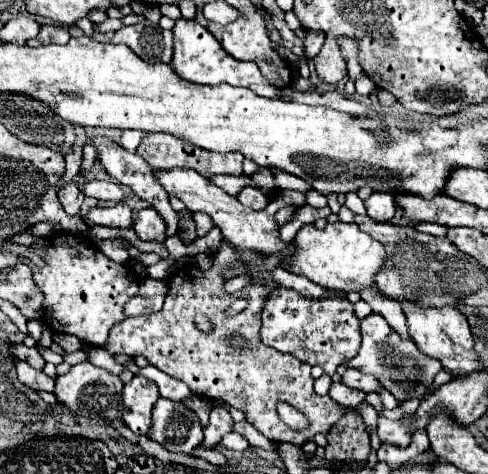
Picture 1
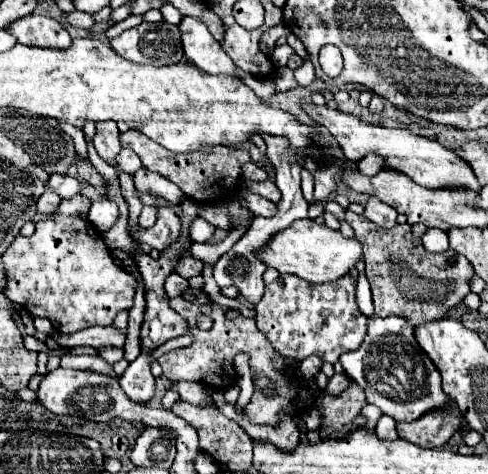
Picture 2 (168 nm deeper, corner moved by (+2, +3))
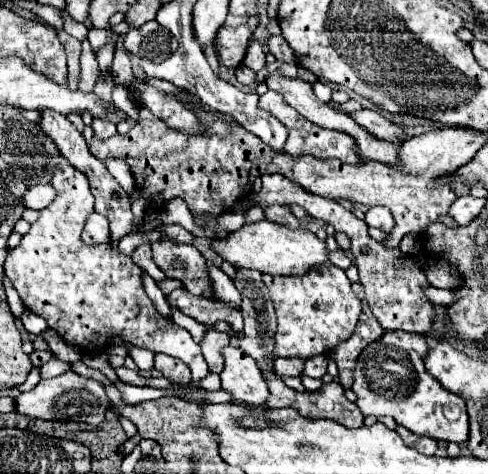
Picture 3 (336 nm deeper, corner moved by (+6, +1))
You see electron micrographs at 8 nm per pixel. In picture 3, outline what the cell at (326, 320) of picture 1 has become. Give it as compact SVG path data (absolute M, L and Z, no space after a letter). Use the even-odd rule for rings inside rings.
M329 261L313 267L309 275L273 277L269 295L279 321L275 335L279 357L307 359L321 353L327 355L341 341L347 341L353 335L353 327L361 315L361 303L351 291L351 281L343 269L335 267Z

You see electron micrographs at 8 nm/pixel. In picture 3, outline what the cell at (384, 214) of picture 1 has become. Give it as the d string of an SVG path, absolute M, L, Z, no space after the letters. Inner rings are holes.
M371 207L367 211L365 223L369 227L377 227L377 229L387 233L387 231L393 229L393 215L389 215L389 209L385 209L385 207Z

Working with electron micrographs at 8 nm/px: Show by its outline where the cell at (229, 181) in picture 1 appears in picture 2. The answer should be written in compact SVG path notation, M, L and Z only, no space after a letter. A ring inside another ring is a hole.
M251 181L251 191L253 193L259 193L261 197L265 197L265 199L269 199L269 201L273 201L273 203L277 203L279 201L279 195L281 193L277 193L277 185L273 185L273 181L261 181L261 183L253 183Z

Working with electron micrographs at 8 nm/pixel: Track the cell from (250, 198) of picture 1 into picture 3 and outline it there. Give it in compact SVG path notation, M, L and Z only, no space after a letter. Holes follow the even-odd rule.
M271 205L265 209L265 219L269 221L275 221L275 223L281 223L289 229L299 229L301 223L299 219L291 213L291 209L287 205Z

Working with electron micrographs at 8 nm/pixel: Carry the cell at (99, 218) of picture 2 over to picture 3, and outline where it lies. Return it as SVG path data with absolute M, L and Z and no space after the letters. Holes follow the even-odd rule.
M93 213L87 219L85 231L81 235L81 241L85 245L101 245L101 243L109 243L109 221L103 215Z

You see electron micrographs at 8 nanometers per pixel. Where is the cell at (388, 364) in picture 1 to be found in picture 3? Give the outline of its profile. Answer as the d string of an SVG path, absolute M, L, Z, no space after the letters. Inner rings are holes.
M387 331L377 343L371 343L365 347L365 351L357 359L357 367L353 371L355 383L353 383L353 393L357 395L357 407L361 413L367 415L389 415L397 421L397 425L407 427L409 431L417 433L419 437L431 437L435 441L453 441L461 443L467 441L469 437L469 419L467 419L467 407L463 397L445 391L437 379L433 379L425 371L425 357L427 357L427 341L423 335L413 335L413 333L403 333L403 331Z

